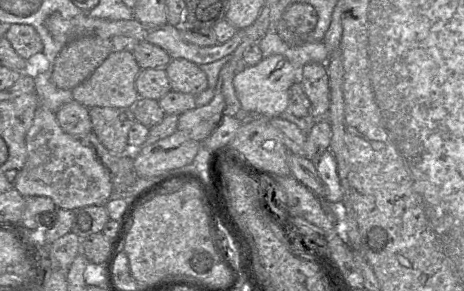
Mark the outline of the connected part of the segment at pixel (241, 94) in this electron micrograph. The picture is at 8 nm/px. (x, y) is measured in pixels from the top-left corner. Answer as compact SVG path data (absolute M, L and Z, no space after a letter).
M272 55L263 58L256 65L247 66L237 72L233 78L233 86L243 113L273 118L287 111L289 88L297 80L299 80L299 69L284 56Z

